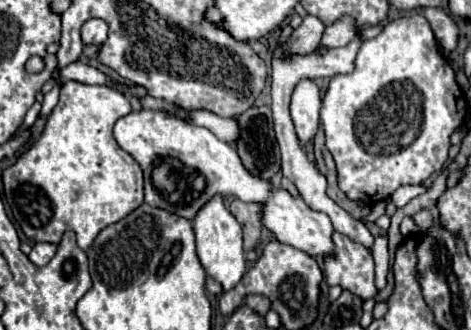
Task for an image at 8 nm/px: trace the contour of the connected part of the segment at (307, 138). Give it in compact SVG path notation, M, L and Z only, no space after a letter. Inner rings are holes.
M310 79L300 81L292 93L290 113L298 141L302 145L310 143L318 131L318 109L320 109L320 91L316 83Z

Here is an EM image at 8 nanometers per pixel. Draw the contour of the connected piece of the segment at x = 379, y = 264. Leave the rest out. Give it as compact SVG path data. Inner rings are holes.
M376 237L372 257L376 261L376 287L384 289L386 273L388 273L388 239L386 237Z

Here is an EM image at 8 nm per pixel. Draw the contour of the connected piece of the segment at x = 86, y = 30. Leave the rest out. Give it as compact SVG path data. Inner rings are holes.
M102 19L86 21L80 31L84 45L102 45L106 41L106 33L108 33L108 25Z

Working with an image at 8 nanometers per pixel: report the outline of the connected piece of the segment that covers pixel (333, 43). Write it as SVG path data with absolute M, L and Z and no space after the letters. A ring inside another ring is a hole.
M340 17L336 23L328 25L324 29L324 35L322 35L322 41L318 45L320 47L326 47L326 49L334 49L334 47L344 47L348 45L354 37L358 35L358 27L354 23L352 17Z

